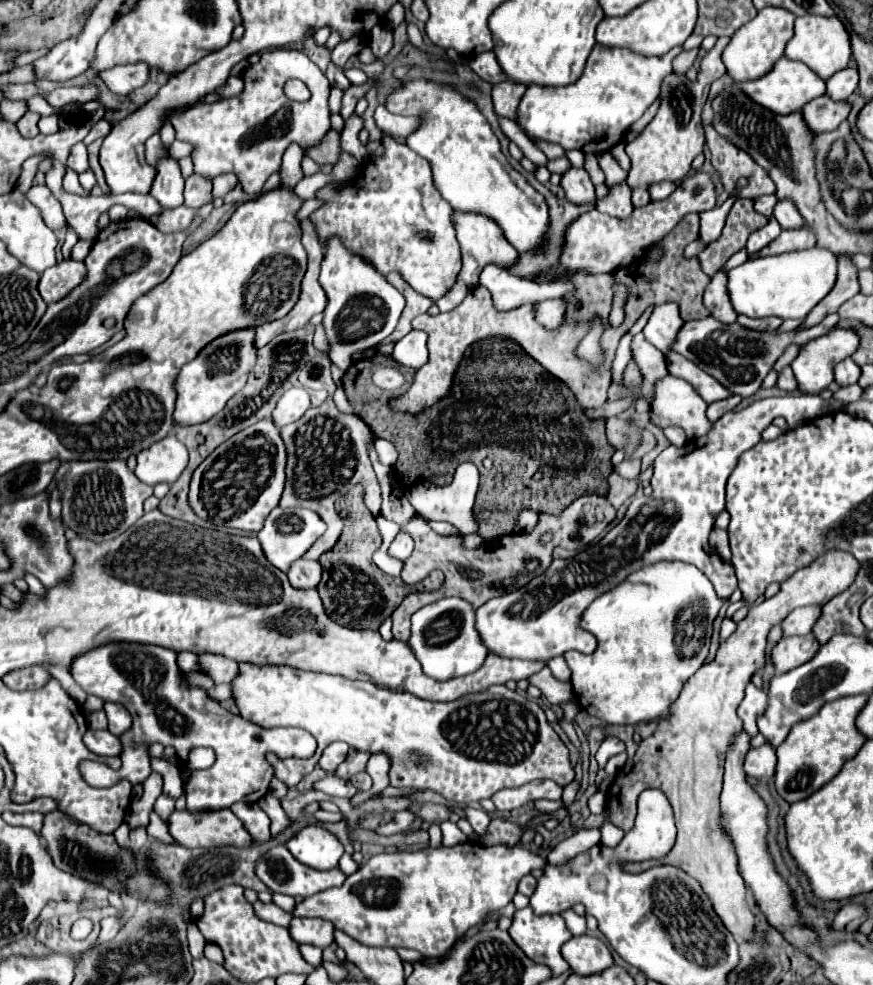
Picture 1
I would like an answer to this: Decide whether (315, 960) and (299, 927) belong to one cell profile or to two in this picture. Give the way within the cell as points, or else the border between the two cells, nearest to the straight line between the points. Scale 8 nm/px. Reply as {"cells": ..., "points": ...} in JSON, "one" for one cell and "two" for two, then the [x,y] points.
{"cells":"two","points":[[299,945],[311,944],[312,946],[317,946],[318,948],[323,949]]}

